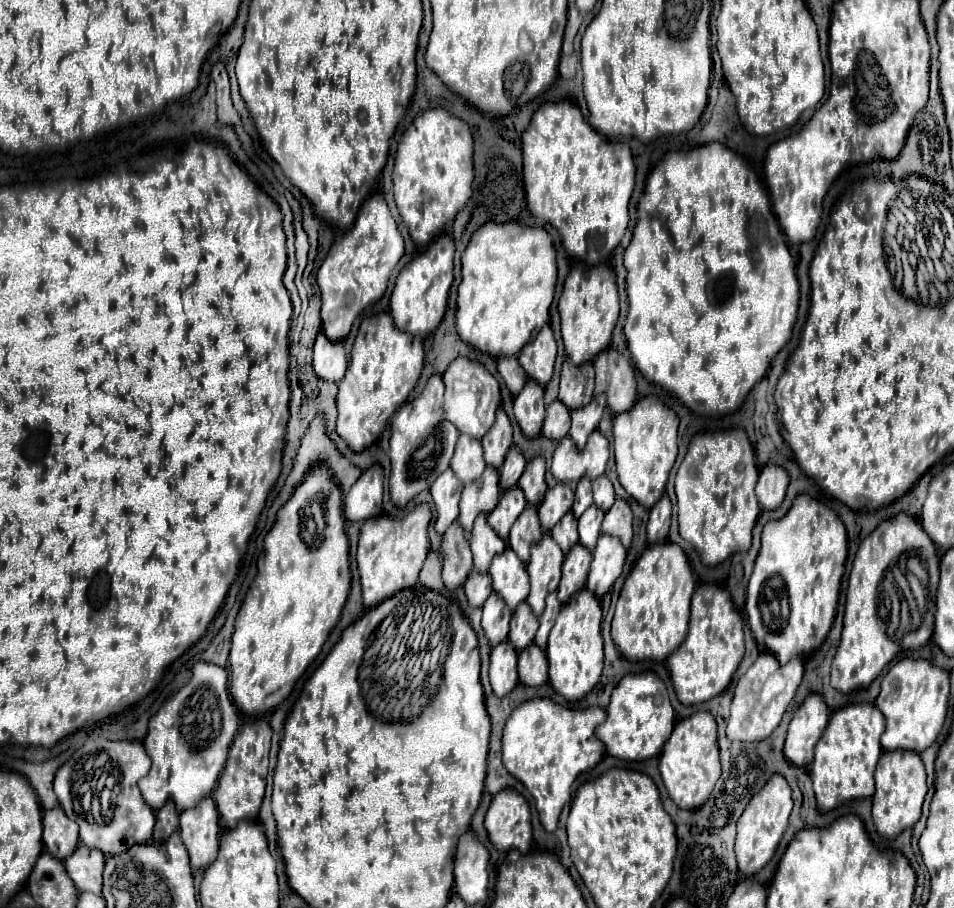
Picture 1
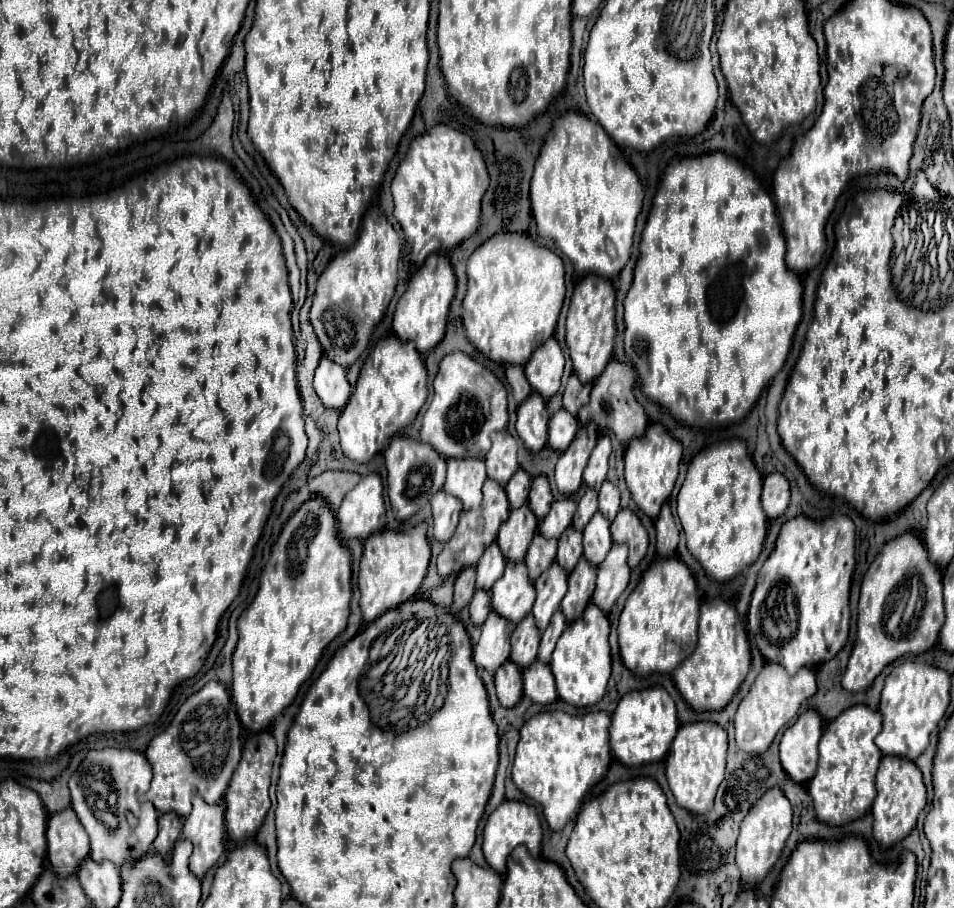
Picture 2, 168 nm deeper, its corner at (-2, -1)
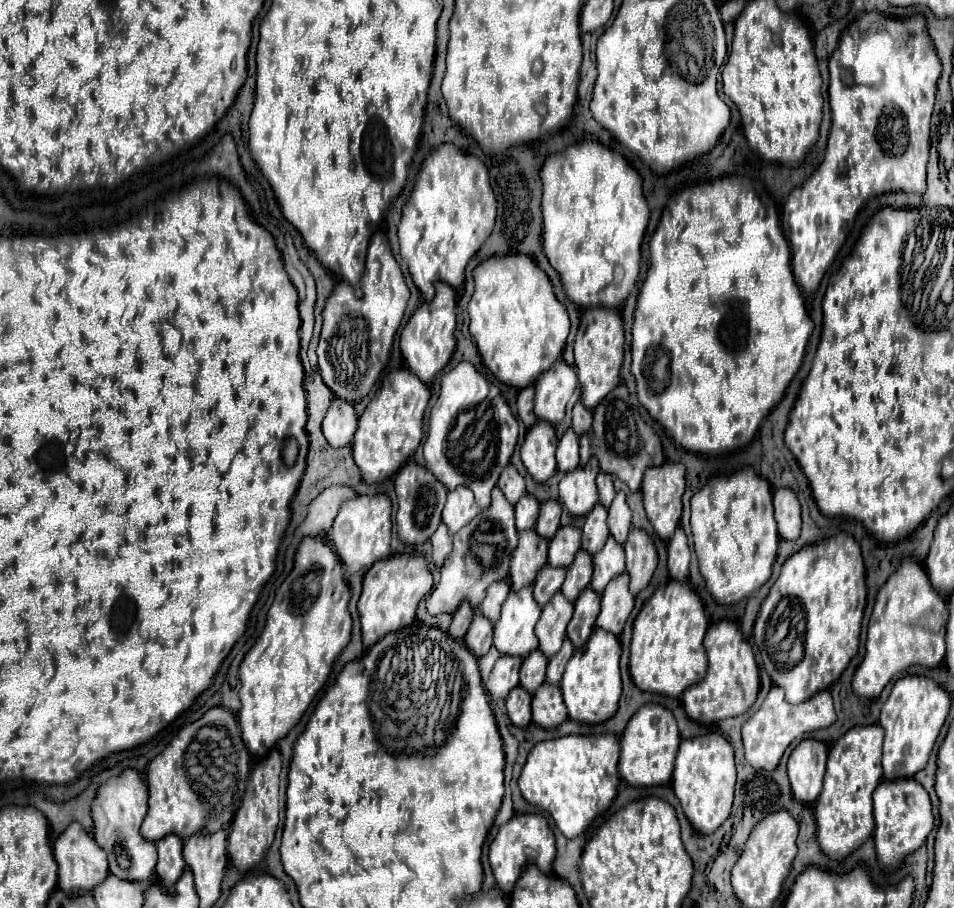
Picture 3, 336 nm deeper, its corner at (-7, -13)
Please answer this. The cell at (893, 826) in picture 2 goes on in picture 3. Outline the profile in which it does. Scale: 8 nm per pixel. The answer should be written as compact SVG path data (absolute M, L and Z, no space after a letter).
M893 779L893 781L881 781L879 787L873 793L873 815L875 815L875 849L877 849L877 861L885 871L895 871L903 865L905 857L917 851L929 831L933 829L933 813L931 813L931 801L921 783L915 779Z

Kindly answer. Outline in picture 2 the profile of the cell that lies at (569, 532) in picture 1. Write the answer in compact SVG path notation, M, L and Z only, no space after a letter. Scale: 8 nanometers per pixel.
M570 525L562 533L562 539L558 539L556 561L570 573L580 557L582 557L582 531L578 531Z

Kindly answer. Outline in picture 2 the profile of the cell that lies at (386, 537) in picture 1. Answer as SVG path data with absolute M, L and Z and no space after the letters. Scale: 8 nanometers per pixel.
M420 521L408 531L378 531L378 535L364 541L364 555L360 563L360 609L366 623L378 619L384 611L412 599L422 585L430 563L430 545L428 545L428 525Z

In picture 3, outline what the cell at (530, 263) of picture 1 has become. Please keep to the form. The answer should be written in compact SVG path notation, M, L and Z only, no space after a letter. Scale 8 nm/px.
M527 255L491 257L475 267L475 293L469 303L469 331L483 365L505 385L523 389L547 371L563 353L571 329L545 271Z

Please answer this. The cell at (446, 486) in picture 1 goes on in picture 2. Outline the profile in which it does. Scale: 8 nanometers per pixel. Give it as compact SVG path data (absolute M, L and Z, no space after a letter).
M444 489L438 491L434 499L430 499L430 505L432 505L432 515L434 515L432 535L434 539L444 543L452 537L462 507L458 507L458 499L454 499L454 495L446 495Z

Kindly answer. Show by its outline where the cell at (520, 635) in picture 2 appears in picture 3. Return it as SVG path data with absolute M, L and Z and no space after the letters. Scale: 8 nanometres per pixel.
M533 651L523 659L521 665L521 687L531 691L531 695L545 683L547 657L541 651Z

